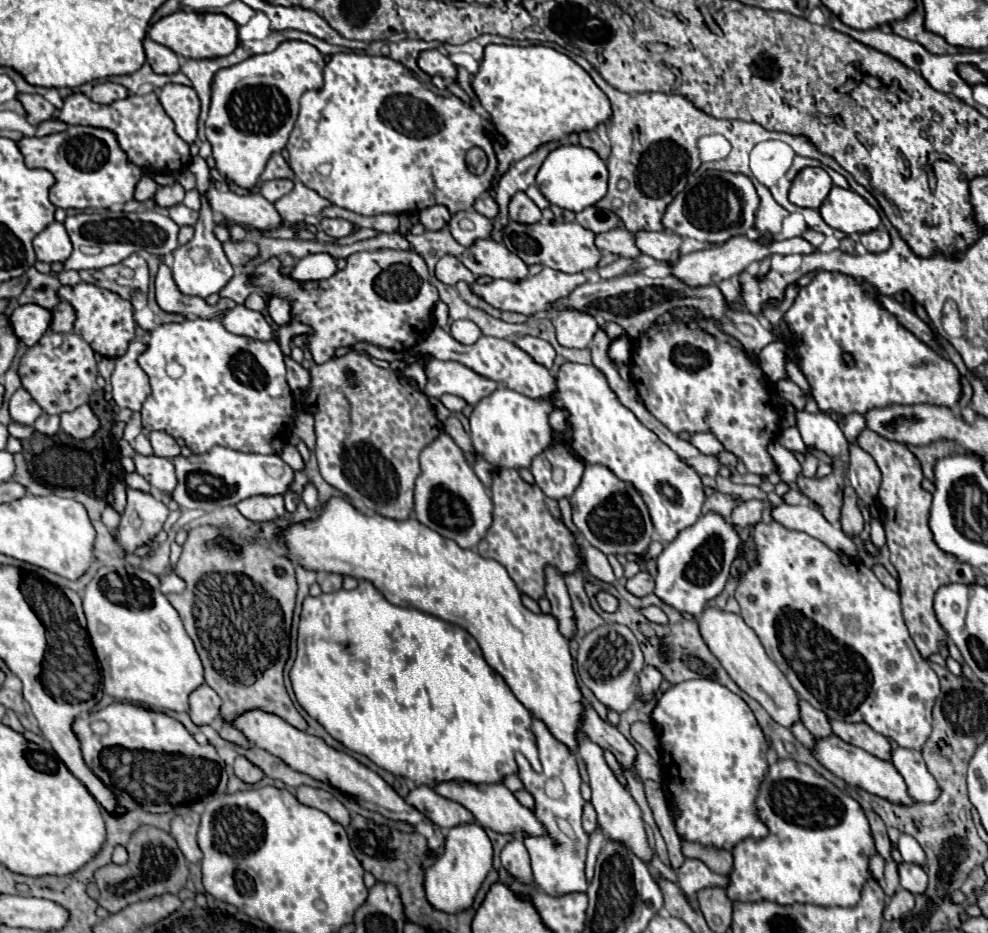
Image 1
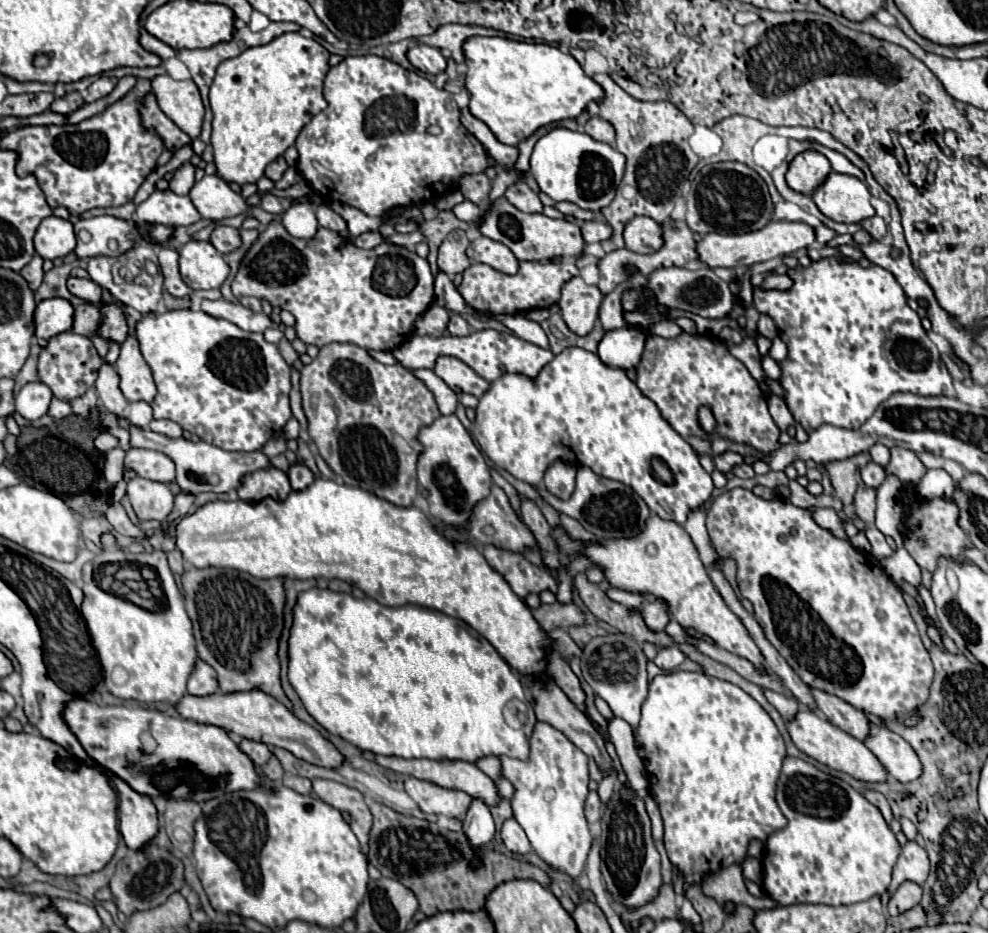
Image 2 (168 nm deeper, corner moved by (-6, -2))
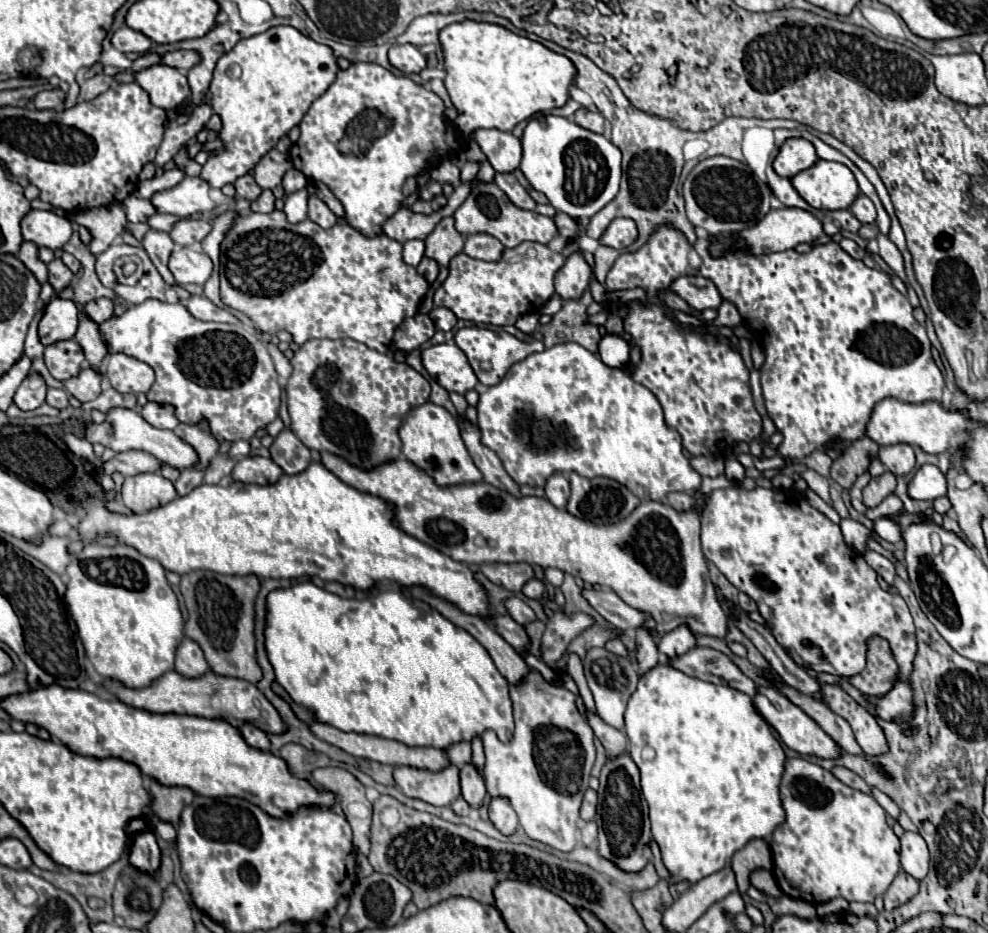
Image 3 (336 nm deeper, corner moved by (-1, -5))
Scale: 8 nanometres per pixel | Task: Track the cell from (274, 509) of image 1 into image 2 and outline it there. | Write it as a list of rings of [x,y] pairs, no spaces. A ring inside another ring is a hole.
[[[270,466],[268,470],[256,470],[242,480],[238,496],[244,502],[260,502],[262,498],[274,498],[282,502],[292,492],[288,476],[278,468]]]

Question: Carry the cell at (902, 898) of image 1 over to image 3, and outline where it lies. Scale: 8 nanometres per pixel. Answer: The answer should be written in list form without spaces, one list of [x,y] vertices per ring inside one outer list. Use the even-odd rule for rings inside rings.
[[[899,871],[897,877],[893,879],[891,887],[884,894],[884,909],[893,910],[899,905],[903,905],[905,901],[909,901],[917,893],[919,893],[919,881],[909,877],[909,873]]]

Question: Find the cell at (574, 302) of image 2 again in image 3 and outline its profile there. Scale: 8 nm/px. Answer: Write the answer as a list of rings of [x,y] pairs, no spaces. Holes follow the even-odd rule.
[[[581,251],[571,253],[565,259],[565,265],[557,271],[557,277],[555,277],[555,293],[563,301],[577,299],[589,287],[589,277],[591,277],[591,267],[583,259]]]

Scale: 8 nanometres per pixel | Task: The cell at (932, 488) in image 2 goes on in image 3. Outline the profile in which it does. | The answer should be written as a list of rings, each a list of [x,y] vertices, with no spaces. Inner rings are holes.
[[[921,465],[909,483],[909,497],[937,499],[947,495],[947,479],[935,465]]]

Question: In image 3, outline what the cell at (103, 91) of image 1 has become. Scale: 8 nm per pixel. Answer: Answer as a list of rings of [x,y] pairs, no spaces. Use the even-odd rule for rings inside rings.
[[[95,75],[91,79],[87,79],[83,85],[81,85],[81,93],[79,93],[79,101],[91,101],[95,99],[97,95],[105,93],[113,83],[113,77],[109,75]]]

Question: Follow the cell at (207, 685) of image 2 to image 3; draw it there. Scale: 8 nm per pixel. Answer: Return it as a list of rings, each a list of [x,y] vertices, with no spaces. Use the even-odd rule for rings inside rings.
[[[183,637],[177,651],[175,651],[175,671],[185,677],[199,677],[209,669],[201,647],[193,641]]]

